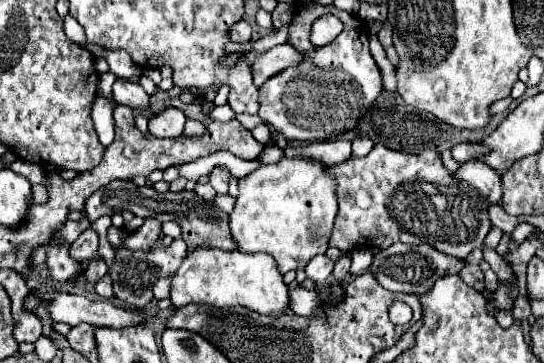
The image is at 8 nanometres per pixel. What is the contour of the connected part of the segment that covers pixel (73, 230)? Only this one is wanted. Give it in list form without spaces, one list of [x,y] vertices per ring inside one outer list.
[[[83,216],[81,220],[77,220],[77,222],[71,222],[71,220],[67,220],[65,224],[63,224],[63,228],[59,230],[59,234],[63,236],[63,240],[65,242],[75,242],[77,240],[77,236],[83,232],[83,230],[87,230],[91,226],[91,222],[89,222],[89,218],[87,216]]]

